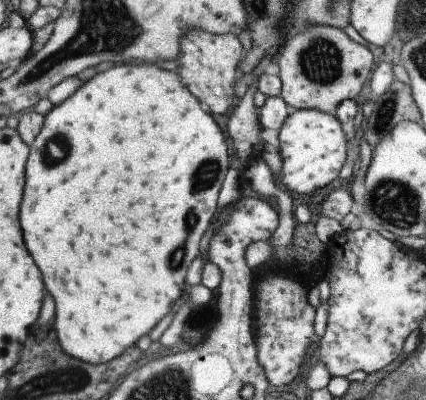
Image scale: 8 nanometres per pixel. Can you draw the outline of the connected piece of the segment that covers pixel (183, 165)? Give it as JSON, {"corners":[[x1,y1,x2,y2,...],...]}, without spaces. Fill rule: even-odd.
{"corners":[[144,62,139,67,116,64,119,69,99,72,63,103,56,105,46,116,43,129,32,143,26,167,25,205,21,205,21,225,25,229,25,243,33,257,37,257,37,265,45,273,45,285,49,285,49,293,57,301,57,333,62,348,81,361,101,365,123,355,143,335,149,333,175,305,175,301,183,293,187,271,204,252,201,250,201,239,207,233,209,225,217,213,219,191,229,171,229,145,223,135,223,129,211,117,210,111,203,109,199,98,184,84,179,71,167,70,155,62]]}

